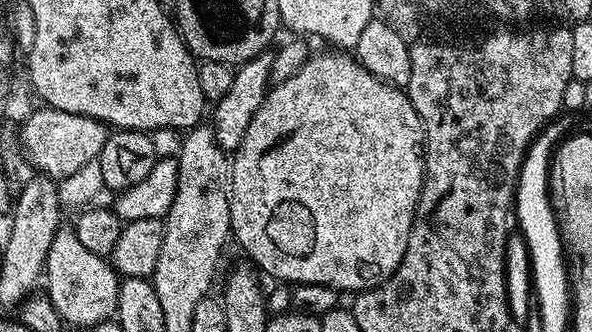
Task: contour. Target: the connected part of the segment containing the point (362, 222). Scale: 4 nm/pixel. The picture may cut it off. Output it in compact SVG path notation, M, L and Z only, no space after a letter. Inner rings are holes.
M326 51L330 52L322 52L319 56L318 53L311 55L300 74L296 74L288 82L273 85L267 91L260 110L256 110L252 122L248 122L248 134L244 134L244 142L240 142L237 152L232 156L229 186L230 230L233 239L238 239L239 246L250 255L249 263L259 273L267 272L278 280L287 280L293 286L322 284L323 287L333 288L342 294L357 294L367 288L376 288L388 280L404 258L426 179L424 129L414 104L403 89L391 87L378 80L353 55L345 51Z

